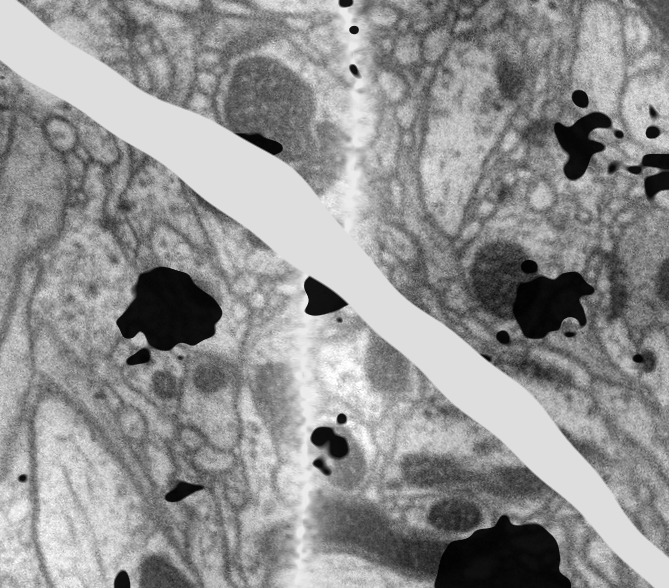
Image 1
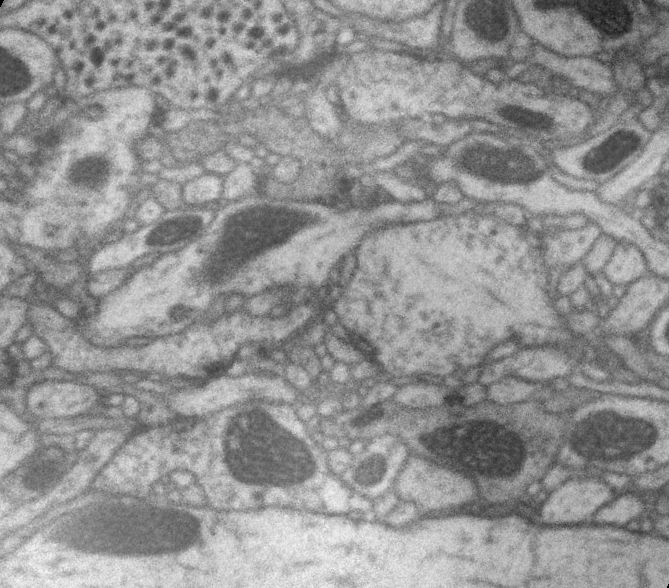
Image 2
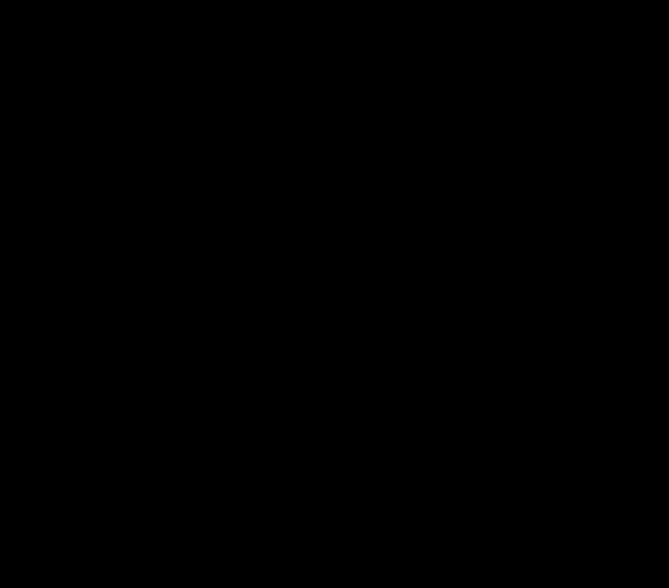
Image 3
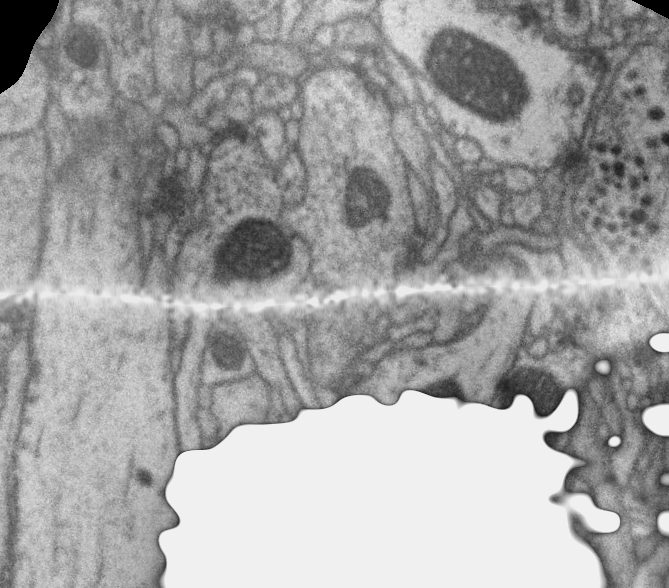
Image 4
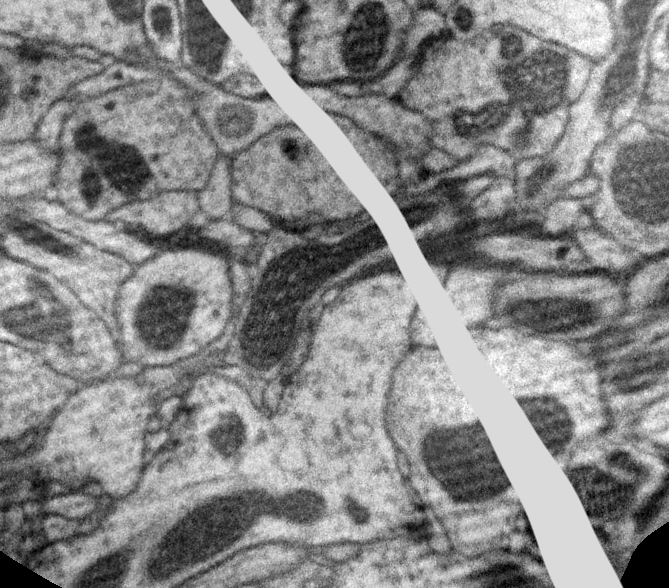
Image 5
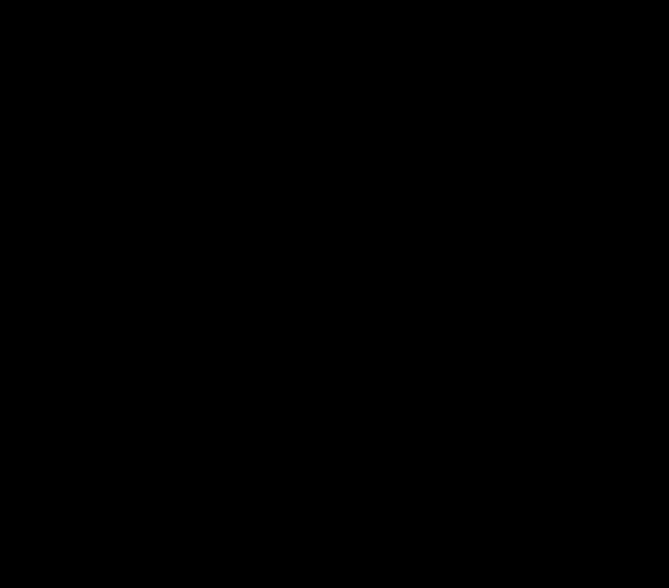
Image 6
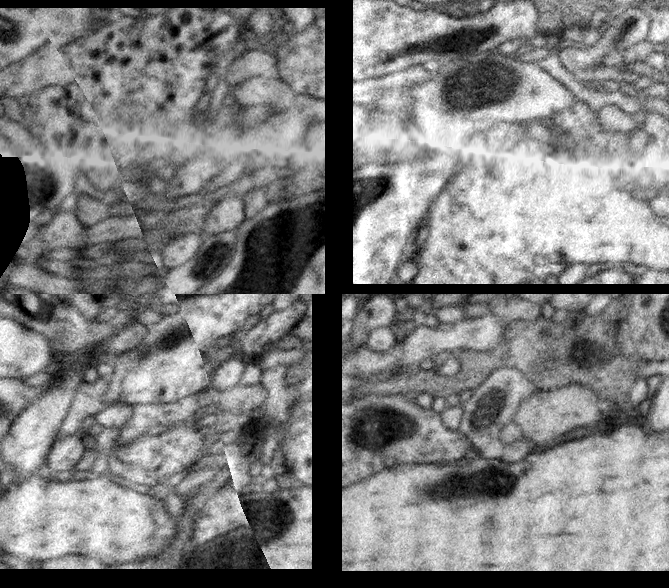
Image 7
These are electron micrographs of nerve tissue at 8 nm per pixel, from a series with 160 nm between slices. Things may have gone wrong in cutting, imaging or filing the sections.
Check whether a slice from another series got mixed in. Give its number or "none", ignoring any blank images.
5

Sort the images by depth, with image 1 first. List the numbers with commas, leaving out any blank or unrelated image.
1, 4, 2, 7

